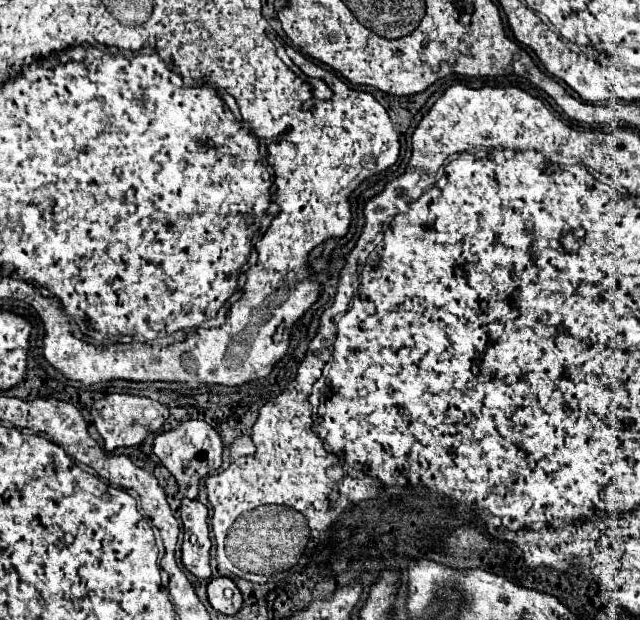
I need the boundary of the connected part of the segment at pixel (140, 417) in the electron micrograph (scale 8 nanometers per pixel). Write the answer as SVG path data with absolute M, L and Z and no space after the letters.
M109 394L101 400L97 400L91 408L93 424L97 432L103 438L103 446L107 452L113 452L115 448L129 448L139 442L143 442L149 434L159 432L165 420L169 418L169 412L163 404L145 398L145 396L131 396L131 394Z

